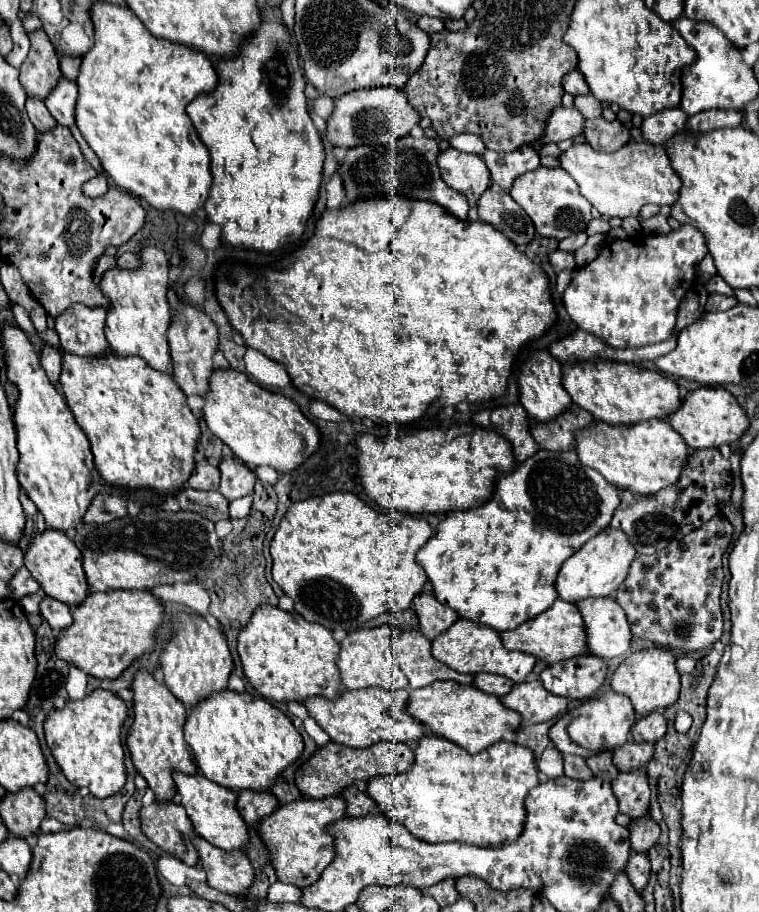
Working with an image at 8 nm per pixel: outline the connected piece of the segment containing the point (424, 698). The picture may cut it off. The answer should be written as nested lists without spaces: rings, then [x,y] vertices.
[[[436,681],[422,689],[408,691],[406,713],[426,725],[428,731],[440,735],[468,753],[484,751],[488,745],[498,743],[506,731],[516,731],[520,727],[520,715],[504,709],[496,695],[484,693],[474,685],[462,685],[456,681]]]

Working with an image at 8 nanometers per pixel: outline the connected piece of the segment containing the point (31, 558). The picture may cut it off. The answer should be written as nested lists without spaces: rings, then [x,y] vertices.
[[[48,527],[46,531],[36,533],[24,555],[24,567],[40,583],[46,595],[56,597],[66,605],[78,605],[78,601],[84,601],[84,597],[88,595],[88,583],[82,569],[82,555],[76,549],[76,545],[66,537],[64,531],[56,531]]]

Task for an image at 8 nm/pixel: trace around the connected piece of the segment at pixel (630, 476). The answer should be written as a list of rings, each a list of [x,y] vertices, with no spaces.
[[[648,419],[634,425],[610,425],[604,421],[594,421],[592,425],[576,431],[576,449],[582,461],[596,471],[600,471],[618,489],[628,489],[640,495],[652,495],[680,477],[680,465],[688,457],[688,447],[684,447],[682,437],[660,419]]]

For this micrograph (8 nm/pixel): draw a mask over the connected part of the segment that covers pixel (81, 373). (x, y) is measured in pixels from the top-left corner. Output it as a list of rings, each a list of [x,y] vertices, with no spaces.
[[[112,351],[90,359],[64,353],[60,387],[76,421],[90,439],[96,469],[108,483],[120,485],[122,489],[148,487],[164,497],[186,485],[196,463],[194,451],[200,439],[200,425],[186,403],[186,395],[170,373],[152,369],[142,357],[116,357]]]

